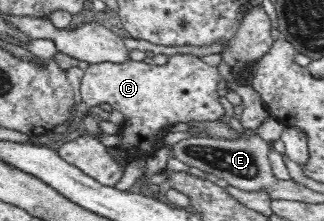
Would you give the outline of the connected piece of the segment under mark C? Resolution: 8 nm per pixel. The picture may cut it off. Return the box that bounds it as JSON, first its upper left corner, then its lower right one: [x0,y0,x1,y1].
[79,53,225,157]

